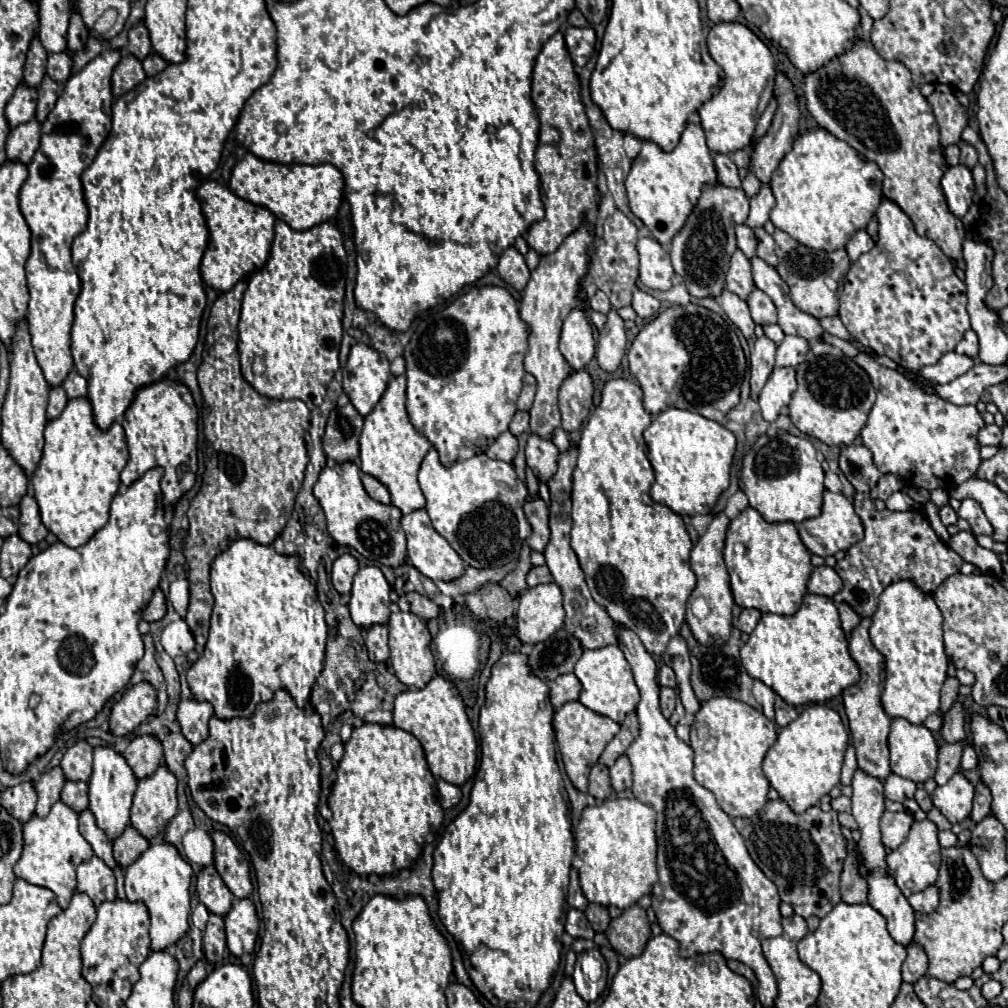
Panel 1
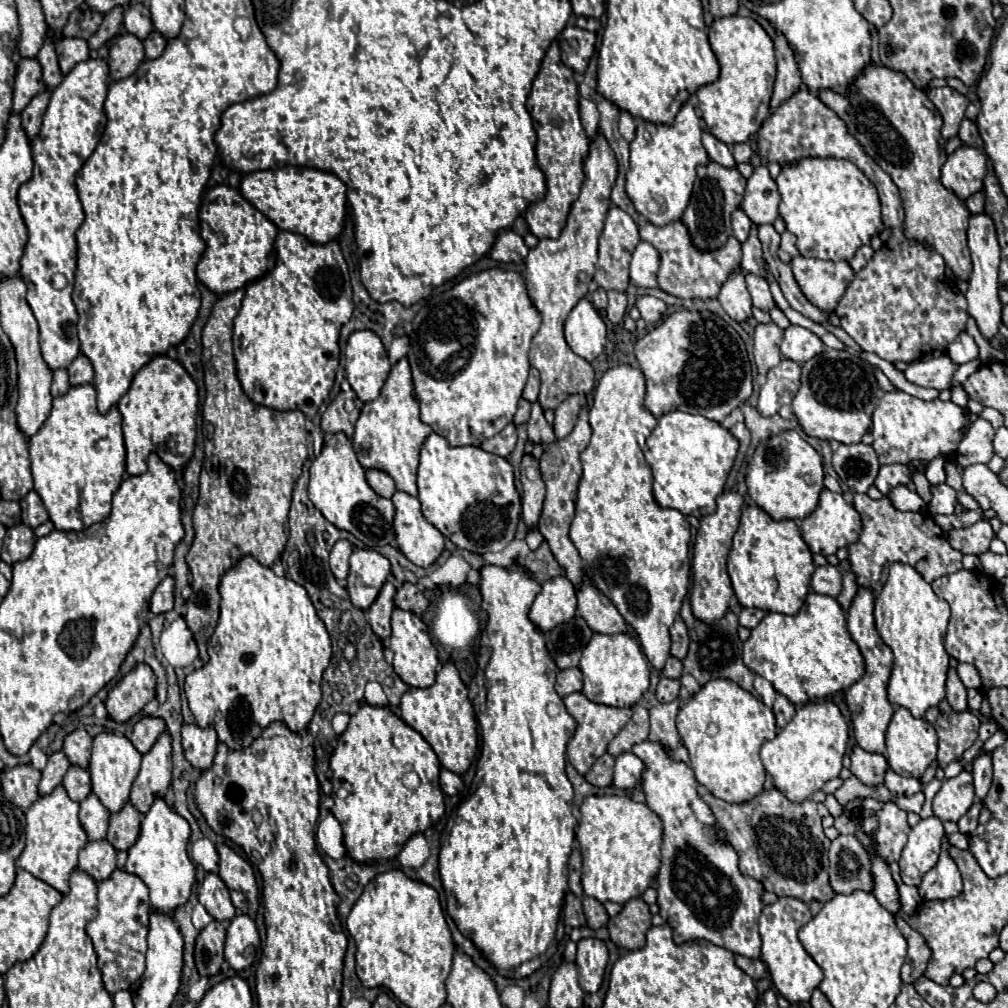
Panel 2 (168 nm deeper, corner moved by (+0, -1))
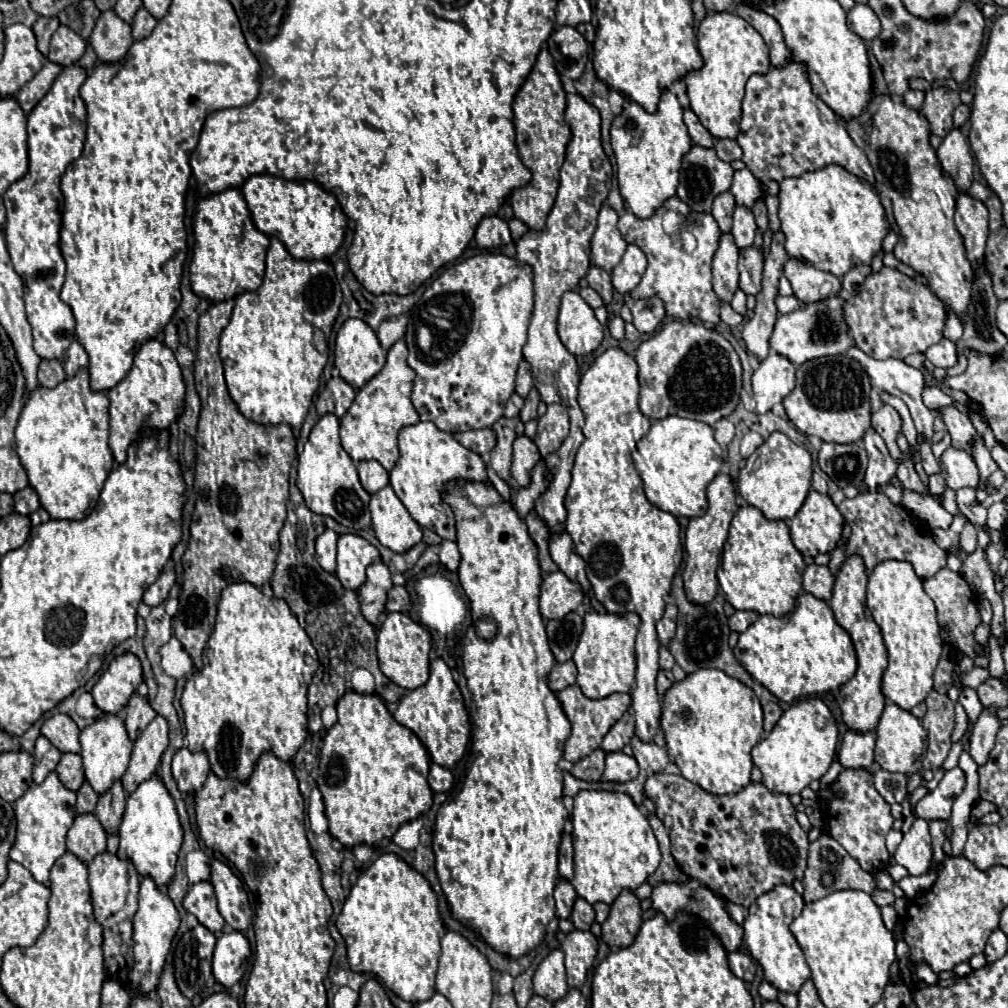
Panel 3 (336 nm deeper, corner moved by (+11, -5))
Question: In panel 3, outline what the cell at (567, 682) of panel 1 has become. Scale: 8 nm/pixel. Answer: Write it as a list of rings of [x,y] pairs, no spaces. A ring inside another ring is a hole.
[[[573,660],[555,664],[553,670],[551,670],[551,674],[549,674],[549,688],[553,692],[559,692],[559,690],[575,684],[575,678],[577,678],[577,668],[575,668]]]

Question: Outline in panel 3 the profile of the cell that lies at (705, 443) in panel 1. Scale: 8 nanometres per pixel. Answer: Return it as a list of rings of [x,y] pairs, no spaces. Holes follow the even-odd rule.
[[[679,416],[653,420],[651,430],[637,442],[632,458],[651,504],[673,516],[685,518],[697,518],[707,512],[705,488],[723,464],[723,450],[715,442],[709,424]]]

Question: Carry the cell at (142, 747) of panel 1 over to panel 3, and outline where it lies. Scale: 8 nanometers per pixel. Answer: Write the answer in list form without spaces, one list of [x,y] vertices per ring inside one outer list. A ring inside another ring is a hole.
[[[135,692],[127,706],[123,708],[123,718],[125,718],[125,726],[127,726],[127,732],[129,732],[129,738],[131,740],[137,740],[139,734],[145,730],[145,726],[157,716],[157,712],[153,712],[151,708],[151,702],[147,696],[141,696],[139,692]]]

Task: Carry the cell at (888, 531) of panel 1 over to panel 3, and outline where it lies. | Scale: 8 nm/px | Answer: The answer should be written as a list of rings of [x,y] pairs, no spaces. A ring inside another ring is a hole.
[[[881,490],[861,492],[851,500],[843,500],[839,512],[851,526],[851,536],[847,542],[847,556],[859,554],[865,560],[867,570],[873,570],[885,560],[907,560],[913,564],[919,578],[931,578],[935,572],[947,566],[947,552],[933,542],[933,534],[925,522],[911,516],[903,506],[893,504]]]

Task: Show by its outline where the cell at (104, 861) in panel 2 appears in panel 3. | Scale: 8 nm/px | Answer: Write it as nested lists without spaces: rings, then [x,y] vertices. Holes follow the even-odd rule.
[[[93,812],[77,814],[73,826],[67,832],[67,850],[79,856],[85,864],[91,862],[99,852],[105,852],[107,834]]]

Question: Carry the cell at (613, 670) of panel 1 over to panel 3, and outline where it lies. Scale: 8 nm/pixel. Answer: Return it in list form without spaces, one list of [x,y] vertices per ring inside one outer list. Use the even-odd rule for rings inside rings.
[[[587,612],[585,614],[585,628],[579,638],[579,646],[573,654],[573,662],[577,664],[577,686],[587,698],[605,698],[615,692],[631,692],[635,686],[635,636],[639,630],[639,616],[635,612],[627,612],[625,616],[617,616],[613,612]]]

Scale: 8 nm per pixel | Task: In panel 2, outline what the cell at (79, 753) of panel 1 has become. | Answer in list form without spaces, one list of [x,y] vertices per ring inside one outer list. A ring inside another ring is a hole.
[[[84,728],[74,730],[72,734],[68,734],[66,740],[64,740],[64,748],[62,748],[62,752],[70,760],[70,764],[78,766],[78,768],[88,766],[90,750],[92,750],[92,738],[88,736],[88,732]]]

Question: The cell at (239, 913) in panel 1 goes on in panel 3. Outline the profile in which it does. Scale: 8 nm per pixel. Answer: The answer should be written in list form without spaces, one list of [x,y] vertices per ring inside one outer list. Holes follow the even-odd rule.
[[[223,932],[217,938],[215,954],[212,958],[212,973],[219,984],[231,988],[237,984],[245,970],[251,956],[251,946],[241,932]]]

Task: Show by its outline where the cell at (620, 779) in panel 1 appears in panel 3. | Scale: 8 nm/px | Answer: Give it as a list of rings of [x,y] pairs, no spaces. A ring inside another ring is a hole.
[[[621,750],[607,754],[603,780],[609,780],[609,782],[627,782],[627,780],[637,778],[637,774],[639,774],[639,766],[637,766],[637,760],[633,756],[627,756]]]

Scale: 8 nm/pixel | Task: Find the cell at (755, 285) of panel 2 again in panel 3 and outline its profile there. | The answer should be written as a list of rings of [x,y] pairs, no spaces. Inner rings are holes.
[[[755,244],[739,252],[739,288],[749,296],[761,290],[761,274],[763,274],[763,248]]]

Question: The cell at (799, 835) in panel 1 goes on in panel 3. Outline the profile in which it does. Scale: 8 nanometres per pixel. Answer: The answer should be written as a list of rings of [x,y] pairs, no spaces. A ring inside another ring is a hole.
[[[661,772],[645,782],[645,796],[653,800],[657,818],[665,824],[671,838],[671,854],[679,868],[705,886],[713,888],[725,900],[741,906],[753,904],[761,894],[773,890],[779,884],[791,884],[793,878],[803,878],[807,868],[807,848],[809,840],[805,830],[795,818],[795,806],[789,802],[787,794],[773,794],[761,782],[747,784],[737,794],[709,794],[701,786],[685,780],[679,774]]]

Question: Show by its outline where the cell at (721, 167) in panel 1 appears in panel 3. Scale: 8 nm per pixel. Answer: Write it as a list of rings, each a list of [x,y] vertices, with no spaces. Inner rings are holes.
[[[685,108],[683,110],[683,120],[685,120],[685,126],[689,128],[689,134],[691,134],[691,140],[699,146],[713,146],[715,138],[713,134],[699,122],[699,118],[695,116],[695,112],[691,108]]]

